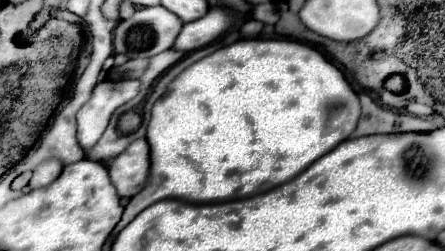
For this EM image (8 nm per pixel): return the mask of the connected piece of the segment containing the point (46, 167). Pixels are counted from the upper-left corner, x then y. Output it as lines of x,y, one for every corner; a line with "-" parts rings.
50,158
50,160
42,162
42,164
34,170
28,188
30,188
30,190
36,190
36,188
48,186
50,182
54,182
54,180
62,174
62,168
64,168
64,164
62,164
58,158

